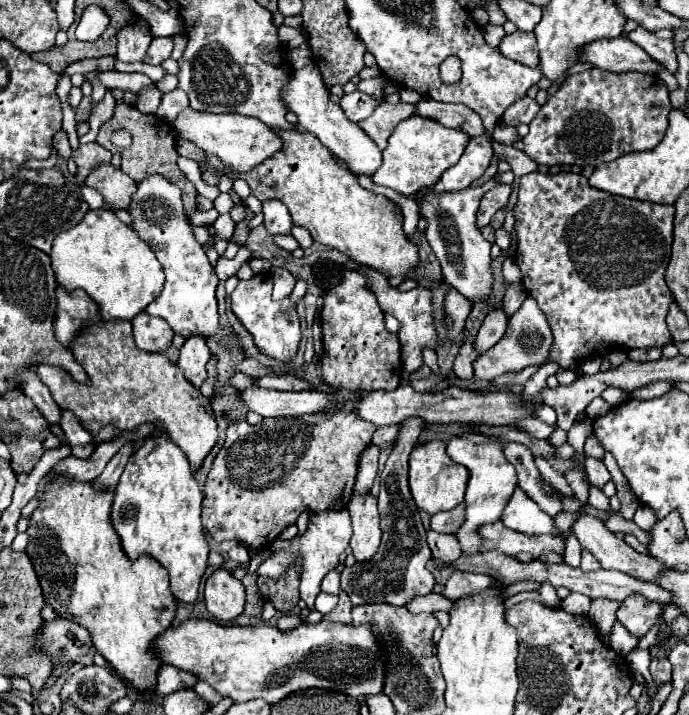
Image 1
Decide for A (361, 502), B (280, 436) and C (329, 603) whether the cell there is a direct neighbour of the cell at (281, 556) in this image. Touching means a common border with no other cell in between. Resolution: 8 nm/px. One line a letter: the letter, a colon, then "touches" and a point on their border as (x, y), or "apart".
A: touches (351, 527)
B: touches (329, 510)
C: touches (315, 600)

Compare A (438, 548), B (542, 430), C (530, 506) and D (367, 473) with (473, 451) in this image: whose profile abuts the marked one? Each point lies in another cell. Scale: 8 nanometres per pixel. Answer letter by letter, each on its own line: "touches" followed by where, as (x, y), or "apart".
A: touches (458, 544)
B: apart
C: touches (507, 502)
D: apart

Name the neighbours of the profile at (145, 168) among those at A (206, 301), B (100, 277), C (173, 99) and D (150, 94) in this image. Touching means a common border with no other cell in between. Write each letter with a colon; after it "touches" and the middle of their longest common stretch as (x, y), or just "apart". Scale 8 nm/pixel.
A: touches (173, 185)
B: apart
C: touches (162, 119)
D: touches (142, 112)

